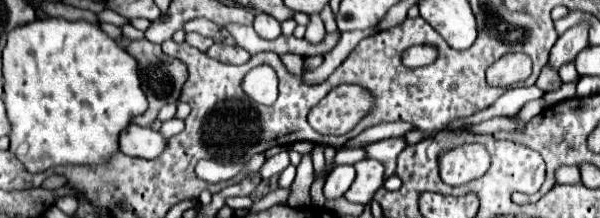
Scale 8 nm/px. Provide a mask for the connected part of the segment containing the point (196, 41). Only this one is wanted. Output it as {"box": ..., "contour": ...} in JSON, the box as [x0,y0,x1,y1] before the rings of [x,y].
{"box":[186,33,214,51],"contour":[[[186,33],[186,43],[190,43],[192,47],[196,47],[200,51],[206,51],[214,43],[214,39],[212,37],[204,37],[200,33]]]}

